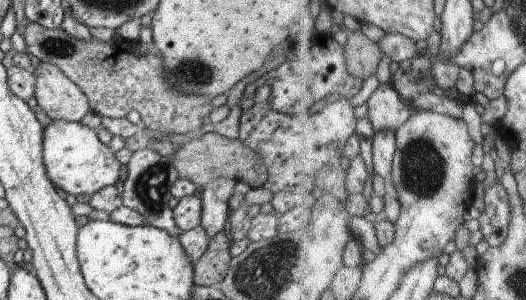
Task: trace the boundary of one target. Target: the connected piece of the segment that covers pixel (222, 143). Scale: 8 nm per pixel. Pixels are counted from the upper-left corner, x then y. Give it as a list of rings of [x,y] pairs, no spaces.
[[[216,131],[201,133],[188,142],[178,145],[171,156],[171,160],[178,177],[191,181],[194,185],[197,185],[199,190],[203,189],[208,181],[219,177],[243,181],[251,187],[254,187],[263,179],[262,174],[252,171],[257,162],[261,161],[261,156],[246,147],[239,137],[238,139],[229,139],[220,135],[220,133],[216,133]]]

